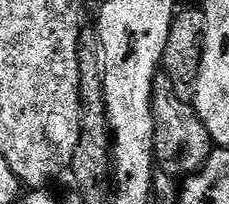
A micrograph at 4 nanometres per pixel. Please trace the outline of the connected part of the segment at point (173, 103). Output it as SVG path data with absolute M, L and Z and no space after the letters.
M156 73L151 92L151 110L155 116L155 159L162 172L176 179L186 179L211 160L213 142L205 123L201 123L195 114L194 104L190 100L182 101L175 89L176 82L168 73Z

